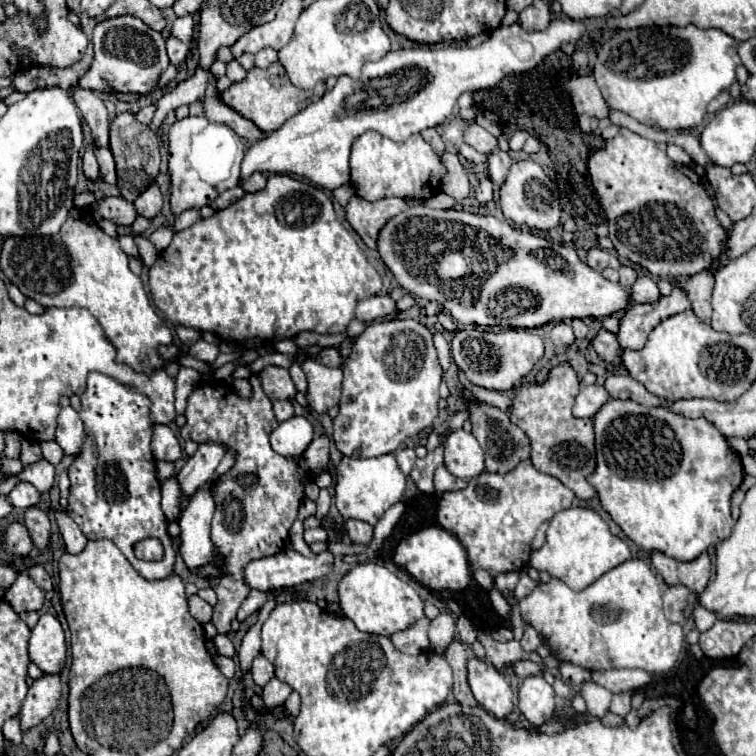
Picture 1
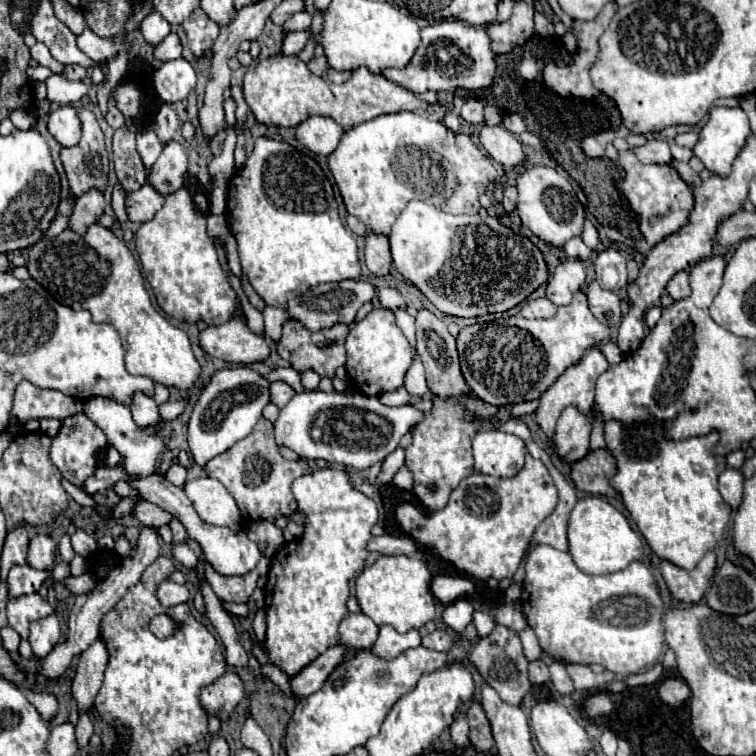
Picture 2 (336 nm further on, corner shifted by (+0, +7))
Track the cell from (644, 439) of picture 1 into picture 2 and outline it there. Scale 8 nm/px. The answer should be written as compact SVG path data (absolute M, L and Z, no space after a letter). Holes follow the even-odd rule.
M609 421L605 425L607 449L619 467L617 475L611 477L611 485L621 493L625 507L653 553L687 571L717 545L731 517L731 507L717 491L717 477L725 469L725 457L711 451L717 439L719 433L711 431L703 437L669 441L657 423L623 427L617 421Z

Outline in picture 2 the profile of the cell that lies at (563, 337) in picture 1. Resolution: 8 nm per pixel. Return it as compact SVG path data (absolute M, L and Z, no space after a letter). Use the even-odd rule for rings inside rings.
M535 299L535 301L521 305L517 315L525 319L549 319L555 315L555 309L557 307L549 299Z

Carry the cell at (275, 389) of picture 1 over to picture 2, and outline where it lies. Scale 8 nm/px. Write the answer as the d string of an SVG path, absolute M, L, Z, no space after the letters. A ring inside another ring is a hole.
M235 317L223 325L209 325L205 331L199 331L199 345L211 357L233 365L251 365L269 357L267 341Z

